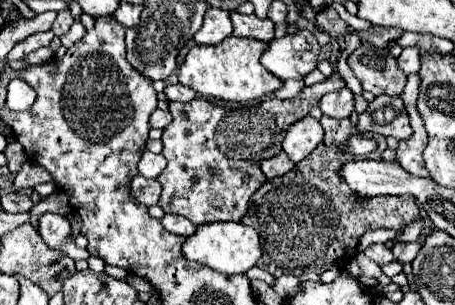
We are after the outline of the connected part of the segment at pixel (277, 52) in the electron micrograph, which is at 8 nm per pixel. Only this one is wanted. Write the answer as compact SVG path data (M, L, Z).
M298 30L296 34L286 34L280 40L270 40L268 50L262 54L260 62L262 66L278 76L280 80L302 80L306 74L310 74L316 64L318 64L318 54L320 54L320 44L316 40L316 36L310 30Z

